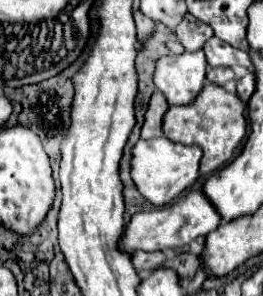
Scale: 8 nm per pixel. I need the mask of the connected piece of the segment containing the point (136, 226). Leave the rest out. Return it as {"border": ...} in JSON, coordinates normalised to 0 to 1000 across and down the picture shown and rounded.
{"border":[[[719,645],[688,672],[673,672],[658,693],[582,713],[536,713],[498,733],[498,747],[475,760],[475,780],[460,794],[460,848],[620,848],[620,841],[681,841],[719,828],[757,794],[787,794],[795,780],[817,780],[840,753],[840,733],[825,706],[779,672],[772,645]]]}

